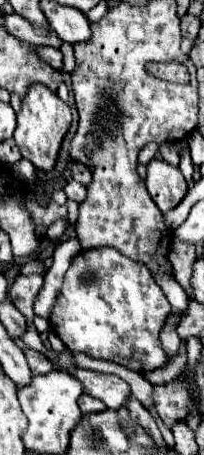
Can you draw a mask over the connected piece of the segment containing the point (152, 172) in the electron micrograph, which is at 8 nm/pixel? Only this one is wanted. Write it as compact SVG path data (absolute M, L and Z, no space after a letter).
M153 159L147 165L147 191L157 203L161 213L167 213L179 205L187 195L187 181L177 167L171 167L163 159Z

